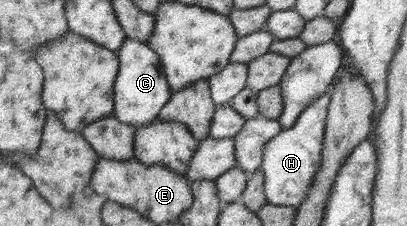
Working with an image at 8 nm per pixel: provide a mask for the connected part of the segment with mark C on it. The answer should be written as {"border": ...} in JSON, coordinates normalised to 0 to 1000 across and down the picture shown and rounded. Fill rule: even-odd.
{"border":[[[312,168],[310,190],[287,221],[297,292],[290,301],[287,363],[280,367],[280,504],[287,531],[337,566],[364,553],[388,522],[391,491],[425,420],[396,252],[366,199]]]}

